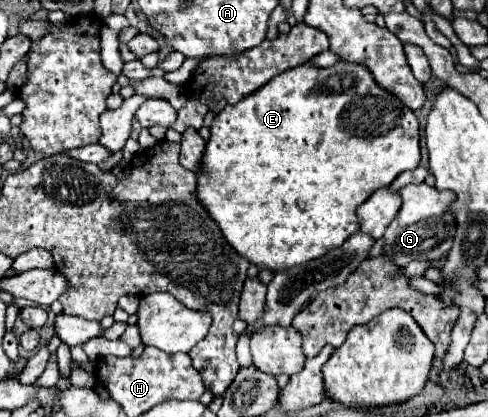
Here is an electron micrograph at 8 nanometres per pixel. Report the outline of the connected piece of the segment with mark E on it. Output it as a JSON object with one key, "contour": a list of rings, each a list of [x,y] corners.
{"contour":[[[338,62],[330,68],[320,68],[314,64],[302,64],[292,70],[286,70],[284,74],[272,78],[268,84],[264,84],[260,90],[250,94],[250,98],[240,100],[236,106],[226,106],[212,122],[210,128],[212,136],[206,146],[206,154],[202,160],[202,172],[198,174],[198,196],[204,202],[204,208],[212,218],[218,222],[222,234],[228,238],[230,246],[250,260],[250,264],[268,268],[272,272],[276,270],[288,270],[292,266],[300,266],[312,258],[324,256],[328,250],[340,246],[346,238],[356,234],[360,230],[360,222],[356,216],[356,210],[360,204],[364,204],[372,192],[376,192],[382,186],[388,186],[394,182],[394,178],[404,172],[412,170],[420,164],[420,126],[414,116],[414,112],[404,106],[392,92],[384,90],[376,84],[374,76],[366,66],[354,64],[354,62]]]}

